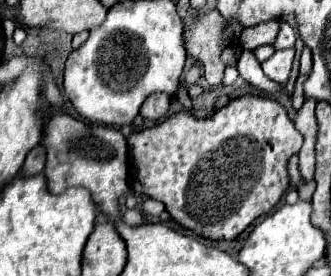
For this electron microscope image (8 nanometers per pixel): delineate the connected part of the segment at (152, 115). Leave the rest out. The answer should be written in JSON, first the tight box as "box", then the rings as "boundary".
{"box":[139,94,171,120],"boundary":[[[151,94],[151,98],[147,98],[147,102],[143,102],[139,114],[147,120],[159,120],[167,114],[169,100],[171,100],[169,94]]]}

